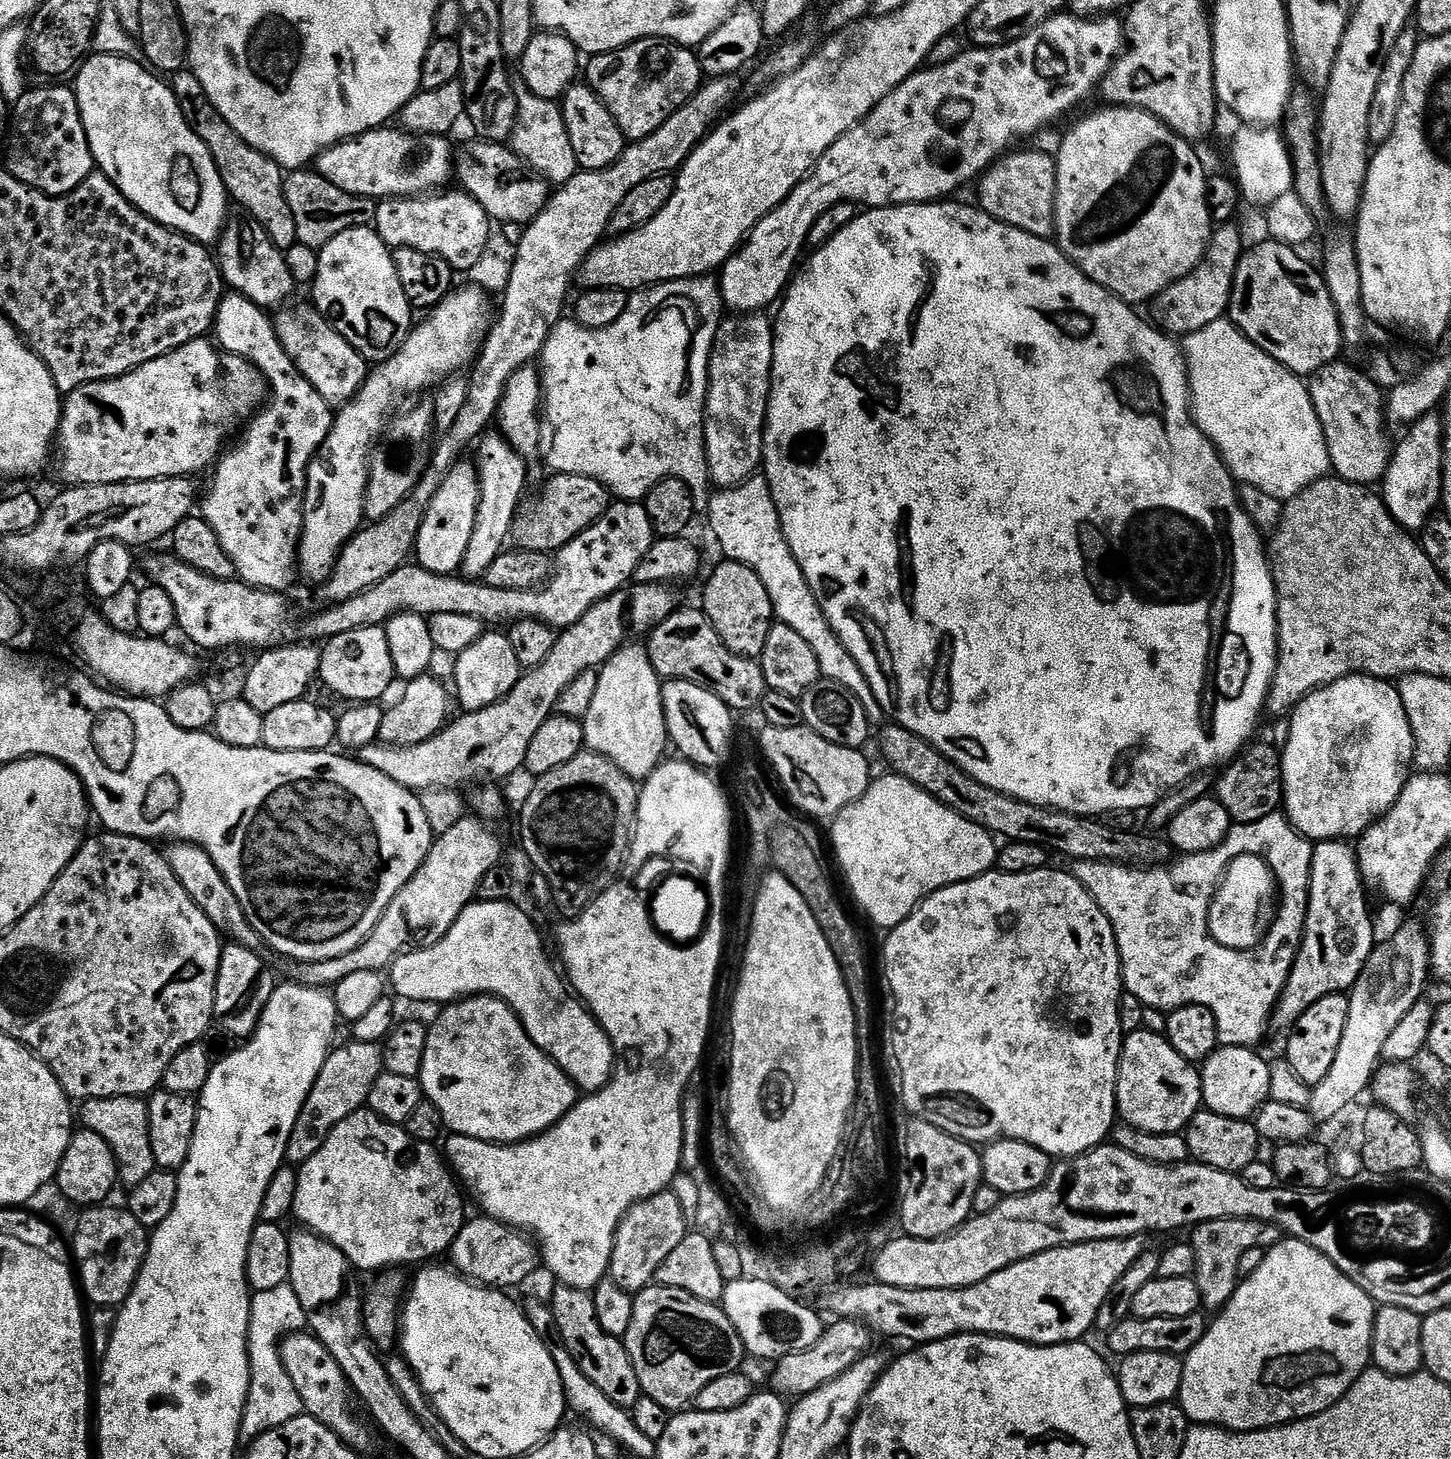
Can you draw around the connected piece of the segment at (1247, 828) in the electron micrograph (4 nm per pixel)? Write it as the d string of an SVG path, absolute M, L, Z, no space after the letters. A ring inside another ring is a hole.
M1273 814L1266 818L1258 818L1258 822L1250 822L1249 824L1233 823L1232 829L1228 831L1228 837L1222 841L1214 850L1209 852L1199 852L1193 856L1185 855L1183 858L1177 859L1175 863L1168 867L1150 868L1141 870L1123 864L1109 864L1107 862L1093 862L1090 860L1077 860L1071 865L1070 871L1077 880L1080 881L1081 886L1088 890L1088 893L1094 898L1094 902L1098 902L1098 906L1102 910L1102 914L1106 914L1106 918L1110 922L1110 926L1116 935L1116 945L1118 946L1118 954L1120 955L1120 970L1122 973L1122 984L1126 992L1130 995L1136 995L1141 1002L1149 1008L1159 1008L1161 1010L1171 1010L1174 1008L1181 1008L1187 1004L1197 1004L1198 1006L1206 1006L1214 1014L1216 1025L1218 1026L1218 1038L1220 1044L1225 1048L1247 1048L1255 1045L1255 1040L1259 1038L1264 1032L1265 1028L1269 1025L1270 1015L1272 1009L1275 1007L1277 1001L1280 1000L1281 991L1284 989L1288 981L1288 974L1292 969L1292 963L1296 960L1296 952L1300 949L1300 940L1304 937L1304 919L1308 913L1308 889L1312 879L1312 854L1314 851L1313 841L1309 840L1307 836L1301 836L1292 826L1292 821L1284 814ZM1266 848L1270 850L1272 856L1272 864L1280 876L1280 880L1284 882L1284 892L1286 892L1286 904L1282 910L1282 916L1278 920L1278 924L1274 926L1274 932L1270 934L1270 940L1262 946L1256 948L1238 948L1238 952L1230 952L1224 948L1218 948L1214 942L1206 940L1206 906L1210 900L1210 894L1214 892L1214 886L1220 878L1222 868L1226 866L1226 862L1234 856L1240 854L1244 850L1260 850Z

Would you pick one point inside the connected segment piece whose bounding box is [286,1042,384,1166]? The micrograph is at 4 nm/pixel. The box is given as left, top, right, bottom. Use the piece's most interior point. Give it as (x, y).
(343, 1085)

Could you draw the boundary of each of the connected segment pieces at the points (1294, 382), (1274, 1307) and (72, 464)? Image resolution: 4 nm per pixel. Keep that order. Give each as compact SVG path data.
M1228 318L1210 322L1210 326L1202 326L1202 330L1183 337L1182 351L1188 362L1190 403L1196 425L1216 447L1240 484L1258 486L1258 490L1266 490L1266 494L1274 494L1274 498L1287 502L1316 480L1329 475L1332 463L1326 438L1314 410L1309 385L1301 377L1263 352Z
M1291 1238L1281 1239L1280 1243L1267 1249L1262 1258L1262 1266L1254 1270L1254 1274L1243 1277L1237 1283L1236 1292L1228 1299L1228 1303L1219 1309L1216 1321L1209 1323L1204 1329L1204 1336L1183 1357L1184 1373L1178 1403L1180 1409L1188 1415L1189 1421L1196 1426L1219 1426L1231 1428L1234 1432L1256 1432L1260 1428L1276 1428L1279 1424L1290 1424L1293 1420L1305 1420L1311 1416L1322 1414L1330 1406L1334 1406L1354 1386L1354 1382L1363 1372L1368 1371L1372 1358L1372 1331L1376 1321L1377 1305L1358 1285L1346 1278L1326 1254L1314 1250L1314 1246L1306 1246L1306 1242Z
M208 338L192 340L188 344L183 344L181 348L174 348L164 356L159 356L157 360L151 360L138 366L133 372L127 372L125 376L84 384L78 390L67 393L60 414L58 448L64 451L64 476L68 479L69 485L126 484L130 480L167 480L169 476L188 478L193 475L191 472L200 472L203 468L208 467L211 469L217 463L218 457L221 455L220 447L223 446L224 439L235 430L236 423L243 416L251 417L265 403L266 381L255 364L250 363L246 358L236 356L233 352L221 350L211 339L209 340Z

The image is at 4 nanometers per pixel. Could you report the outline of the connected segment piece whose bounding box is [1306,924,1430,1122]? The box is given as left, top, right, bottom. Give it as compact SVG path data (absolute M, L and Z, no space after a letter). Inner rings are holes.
M1416 924L1400 928L1392 936L1392 952L1388 948L1373 947L1348 996L1346 1030L1342 1030L1342 1043L1338 1055L1326 1078L1312 1088L1312 1101L1306 1106L1313 1121L1323 1122L1333 1117L1345 1105L1361 1099L1370 1088L1373 1073L1381 1063L1386 1038L1410 1014L1412 1007L1425 995L1424 983L1430 980L1430 936Z

